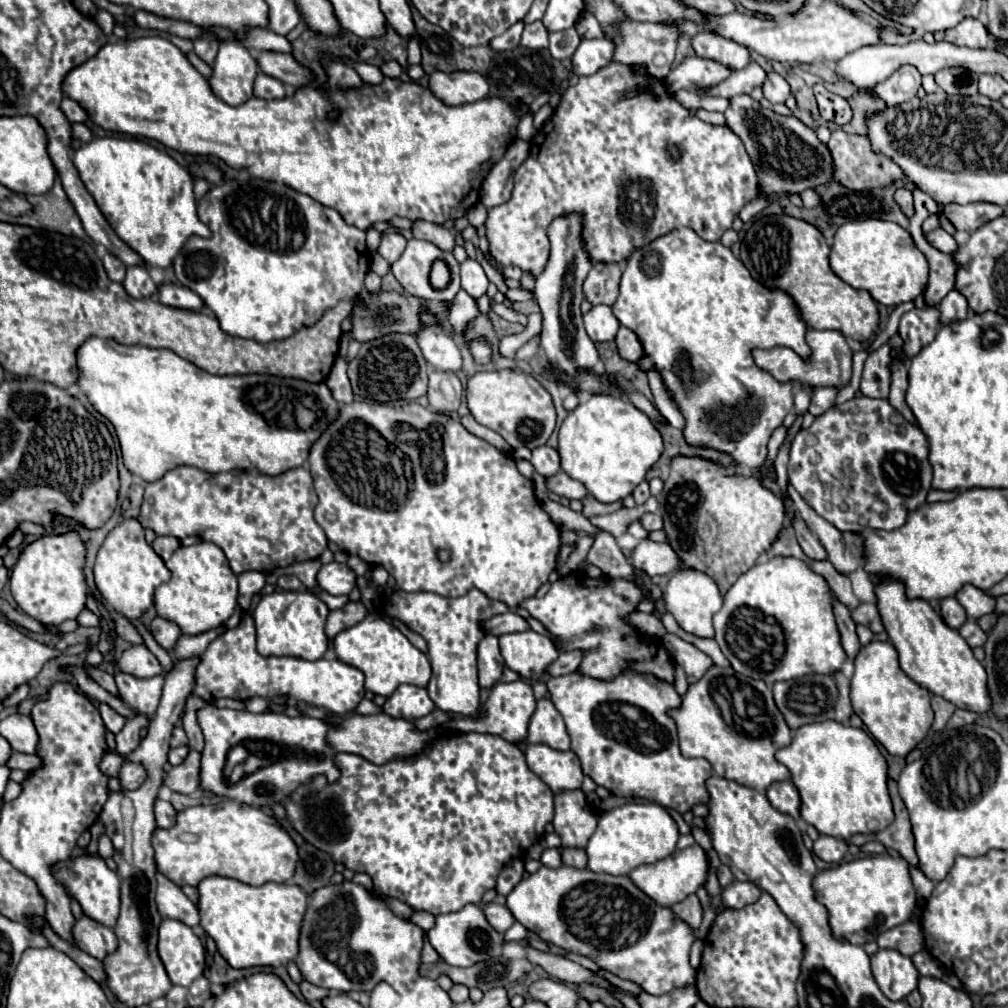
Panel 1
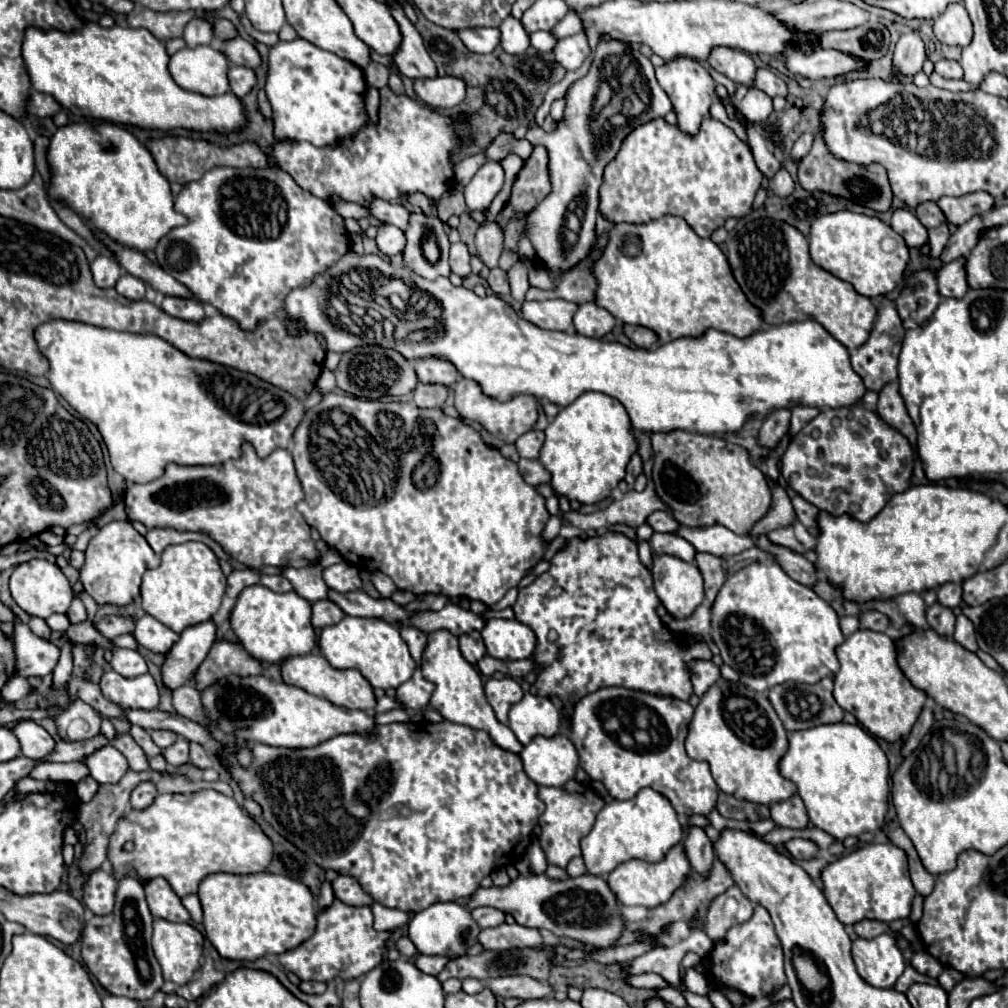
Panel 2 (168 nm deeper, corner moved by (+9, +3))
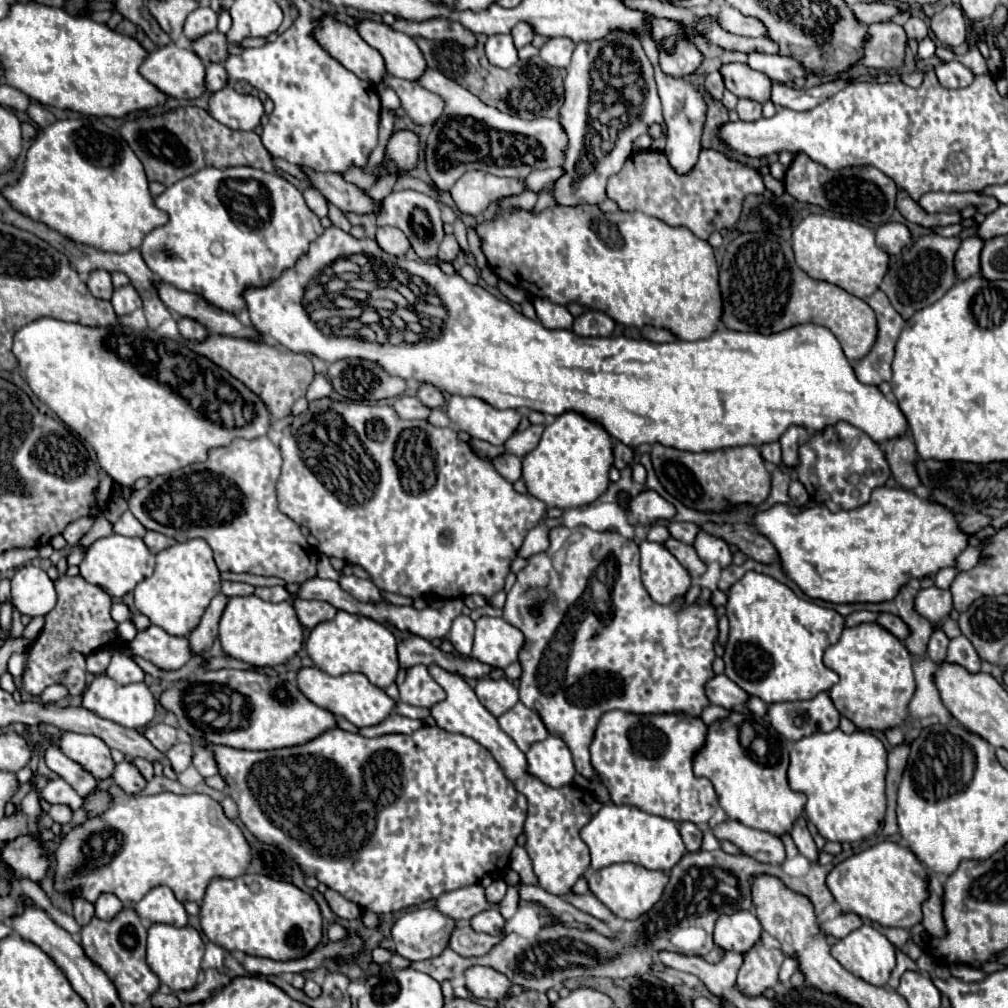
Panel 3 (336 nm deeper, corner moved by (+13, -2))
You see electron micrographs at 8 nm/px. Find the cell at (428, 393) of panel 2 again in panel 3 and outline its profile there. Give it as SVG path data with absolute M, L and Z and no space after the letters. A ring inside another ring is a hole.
M397 397L393 409L401 419L427 419L431 413L431 409L421 405L417 397Z

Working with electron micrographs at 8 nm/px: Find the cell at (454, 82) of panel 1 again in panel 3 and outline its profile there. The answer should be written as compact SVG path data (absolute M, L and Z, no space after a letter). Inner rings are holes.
M387 75L383 79L383 85L377 85L381 91L383 87L391 87L397 91L401 99L401 107L409 115L409 119L417 125L433 125L439 115L443 113L443 99L427 89L423 89L419 83L399 79L393 75Z

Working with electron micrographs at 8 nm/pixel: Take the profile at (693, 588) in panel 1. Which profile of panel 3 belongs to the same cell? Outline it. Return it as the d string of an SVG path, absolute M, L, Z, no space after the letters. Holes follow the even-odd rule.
M641 541L641 581L653 601L667 605L691 587L691 577L663 543Z

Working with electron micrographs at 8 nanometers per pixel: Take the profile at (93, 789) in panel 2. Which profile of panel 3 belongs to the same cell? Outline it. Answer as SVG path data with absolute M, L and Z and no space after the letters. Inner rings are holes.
M51 747L45 755L45 761L47 761L47 767L51 771L55 771L59 777L63 777L77 791L77 795L81 795L81 797L89 795L99 785L99 781L83 765L65 757L59 751L59 747Z

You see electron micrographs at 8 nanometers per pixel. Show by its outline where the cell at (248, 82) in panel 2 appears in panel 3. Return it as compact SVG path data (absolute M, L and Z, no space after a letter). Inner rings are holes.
M209 63L205 65L205 89L209 93L213 91L219 91L227 81L227 73L223 69L221 63Z

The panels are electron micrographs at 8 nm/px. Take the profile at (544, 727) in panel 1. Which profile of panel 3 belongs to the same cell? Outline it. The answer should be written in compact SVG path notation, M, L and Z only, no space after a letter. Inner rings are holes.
M521 701L499 717L499 725L523 753L527 753L533 743L543 741L549 735L541 717L527 709Z

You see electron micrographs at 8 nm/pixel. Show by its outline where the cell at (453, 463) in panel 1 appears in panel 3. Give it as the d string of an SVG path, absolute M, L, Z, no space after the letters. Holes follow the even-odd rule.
M329 397L319 399L309 403L309 409L301 415L297 415L291 423L291 427L285 429L285 435L281 439L281 453L283 453L283 467L281 467L281 475L277 481L277 501L279 501L279 509L291 517L297 525L303 525L311 531L311 535L315 535L319 539L319 551L323 551L329 557L337 557L343 559L347 563L359 565L363 567L371 581L375 581L375 585L379 585L379 589L389 591L389 593L397 593L397 595L405 595L405 597L441 597L441 599L465 599L467 595L483 595L483 597L491 597L497 591L503 589L505 577L509 573L509 563L511 559L517 555L517 549L521 547L525 535L529 529L533 529L541 517L545 515L547 505L543 505L543 501L539 501L533 495L521 495L513 489L513 485L509 481L505 481L503 477L499 477L499 473L495 473L495 467L491 465L491 461L483 461L481 457L477 457L471 447L463 441L457 439L457 431L451 427L433 427L427 421L403 421L399 417L395 417L395 411L387 405L363 405L363 403L355 403L355 401L333 401ZM405 429L417 429L423 431L427 441L397 441L401 431Z

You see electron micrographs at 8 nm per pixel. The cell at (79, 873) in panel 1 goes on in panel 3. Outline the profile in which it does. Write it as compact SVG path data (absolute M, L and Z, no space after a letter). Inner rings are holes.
M105 893L95 903L95 915L99 919L105 919L105 921L111 921L117 913L121 913L121 909L123 909L123 903L115 895L111 895L111 893Z

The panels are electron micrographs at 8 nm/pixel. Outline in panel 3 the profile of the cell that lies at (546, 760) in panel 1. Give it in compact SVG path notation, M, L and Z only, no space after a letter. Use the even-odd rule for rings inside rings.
M549 735L545 741L531 745L527 751L529 773L539 777L549 787L563 787L573 781L575 767L569 747L561 737Z

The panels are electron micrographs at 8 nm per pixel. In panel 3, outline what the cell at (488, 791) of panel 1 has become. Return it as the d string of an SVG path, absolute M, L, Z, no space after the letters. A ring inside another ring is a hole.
M423 725L411 735L383 735L375 739L367 739L367 737L333 727L321 733L319 737L303 745L295 745L295 747L283 747L283 749L271 749L271 751L241 751L241 749L219 745L219 747L213 747L213 751L215 751L215 759L221 769L221 777L227 781L227 793L237 803L239 819L243 821L247 829L259 841L277 847L285 855L289 853L287 857L291 857L301 867L303 875L317 877L319 883L327 885L333 891L339 891L345 899L377 915L417 907L425 901L439 897L439 893L479 883L487 873L503 869L509 861L509 853L515 847L517 837L523 831L523 823L527 815L527 799L505 777L503 769L493 759L493 755L483 745L473 741L471 737L449 733L441 727Z

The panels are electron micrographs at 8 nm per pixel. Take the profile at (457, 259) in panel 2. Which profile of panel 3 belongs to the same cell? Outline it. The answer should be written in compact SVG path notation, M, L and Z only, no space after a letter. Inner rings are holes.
M445 235L445 239L439 243L437 257L439 257L441 261L453 261L457 253L459 253L459 243L455 241L453 235Z

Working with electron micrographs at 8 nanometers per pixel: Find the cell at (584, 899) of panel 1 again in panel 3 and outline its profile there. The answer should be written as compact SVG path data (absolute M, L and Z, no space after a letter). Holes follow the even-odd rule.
M477 883L477 885L463 887L463 889L441 893L435 899L435 907L437 911L441 911L443 915L451 919L471 919L475 913L481 913L483 909L491 905L485 899L483 887Z

